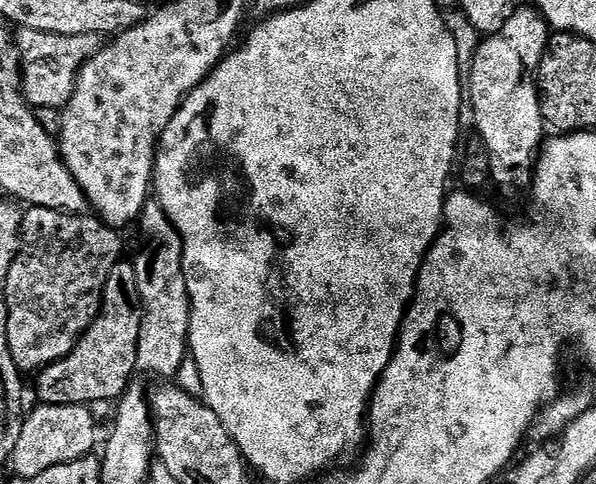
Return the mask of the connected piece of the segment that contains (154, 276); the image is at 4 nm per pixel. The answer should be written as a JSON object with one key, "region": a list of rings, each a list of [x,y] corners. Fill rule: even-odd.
{"region":[[[149,198],[138,220],[144,234],[144,251],[134,259],[140,304],[144,310],[142,329],[138,333],[137,372],[157,375],[157,380],[172,381],[177,378],[180,366],[189,358],[188,334],[192,302],[184,276],[184,242],[160,208],[160,203]]]}

